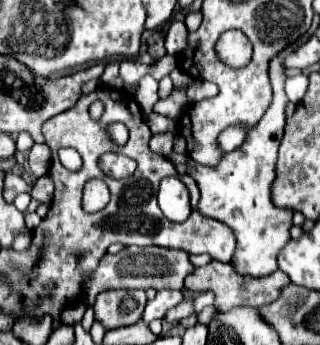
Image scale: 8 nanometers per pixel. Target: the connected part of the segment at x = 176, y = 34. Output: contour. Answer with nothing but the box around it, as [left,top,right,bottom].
[165,21,187,55]

